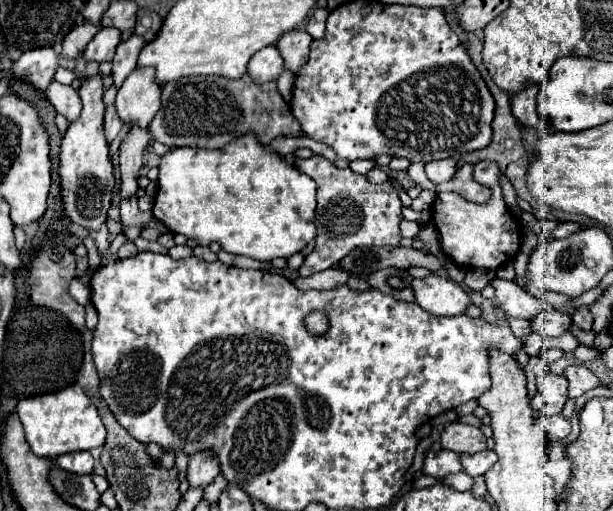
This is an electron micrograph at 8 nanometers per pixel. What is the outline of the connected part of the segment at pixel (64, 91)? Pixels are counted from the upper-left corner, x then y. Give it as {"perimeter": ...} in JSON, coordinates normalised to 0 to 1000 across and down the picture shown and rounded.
{"perimeter":[[[85,157],[85,164],[78,168],[78,176],[72,184],[85,200],[85,207],[91,211],[95,223],[104,223],[111,239],[124,239],[124,231],[131,227],[131,215],[134,215],[134,200],[127,192],[127,180],[117,168],[104,168],[104,164],[95,164]]]}

